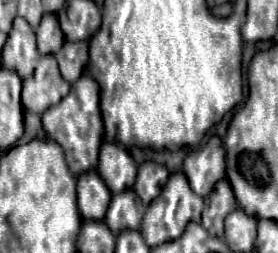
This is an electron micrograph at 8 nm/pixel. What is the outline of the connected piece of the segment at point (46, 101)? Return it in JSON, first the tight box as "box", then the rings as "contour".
{"box":[22,55,64,114],"contour":[[[52,55],[40,59],[32,77],[22,81],[22,105],[32,113],[42,114],[50,105],[57,104],[63,98],[60,83],[64,79],[58,63]]]}

